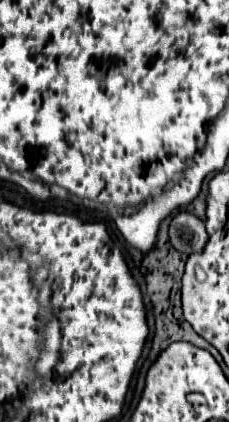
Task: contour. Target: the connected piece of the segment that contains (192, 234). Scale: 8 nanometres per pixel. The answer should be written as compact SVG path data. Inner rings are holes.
M181 212L171 218L169 222L169 240L173 248L183 254L197 254L203 252L209 234L205 230L205 222L189 212Z

